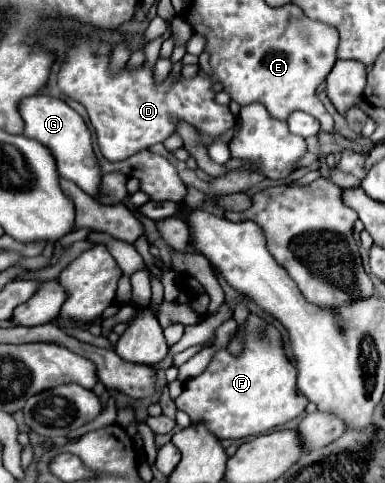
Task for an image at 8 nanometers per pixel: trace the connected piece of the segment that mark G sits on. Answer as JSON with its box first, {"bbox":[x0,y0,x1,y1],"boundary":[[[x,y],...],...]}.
{"bbox":[19,94,101,196],"boundary":[[[35,94],[29,98],[23,98],[19,102],[19,114],[25,122],[25,136],[31,140],[41,142],[43,146],[47,146],[53,156],[55,156],[55,164],[57,170],[63,178],[69,178],[71,182],[75,182],[81,190],[85,190],[91,196],[97,196],[99,192],[99,182],[101,182],[101,172],[97,166],[97,158],[93,154],[93,146],[91,146],[91,134],[83,122],[83,118],[63,100],[53,98],[53,96],[45,96],[45,94]]]}

